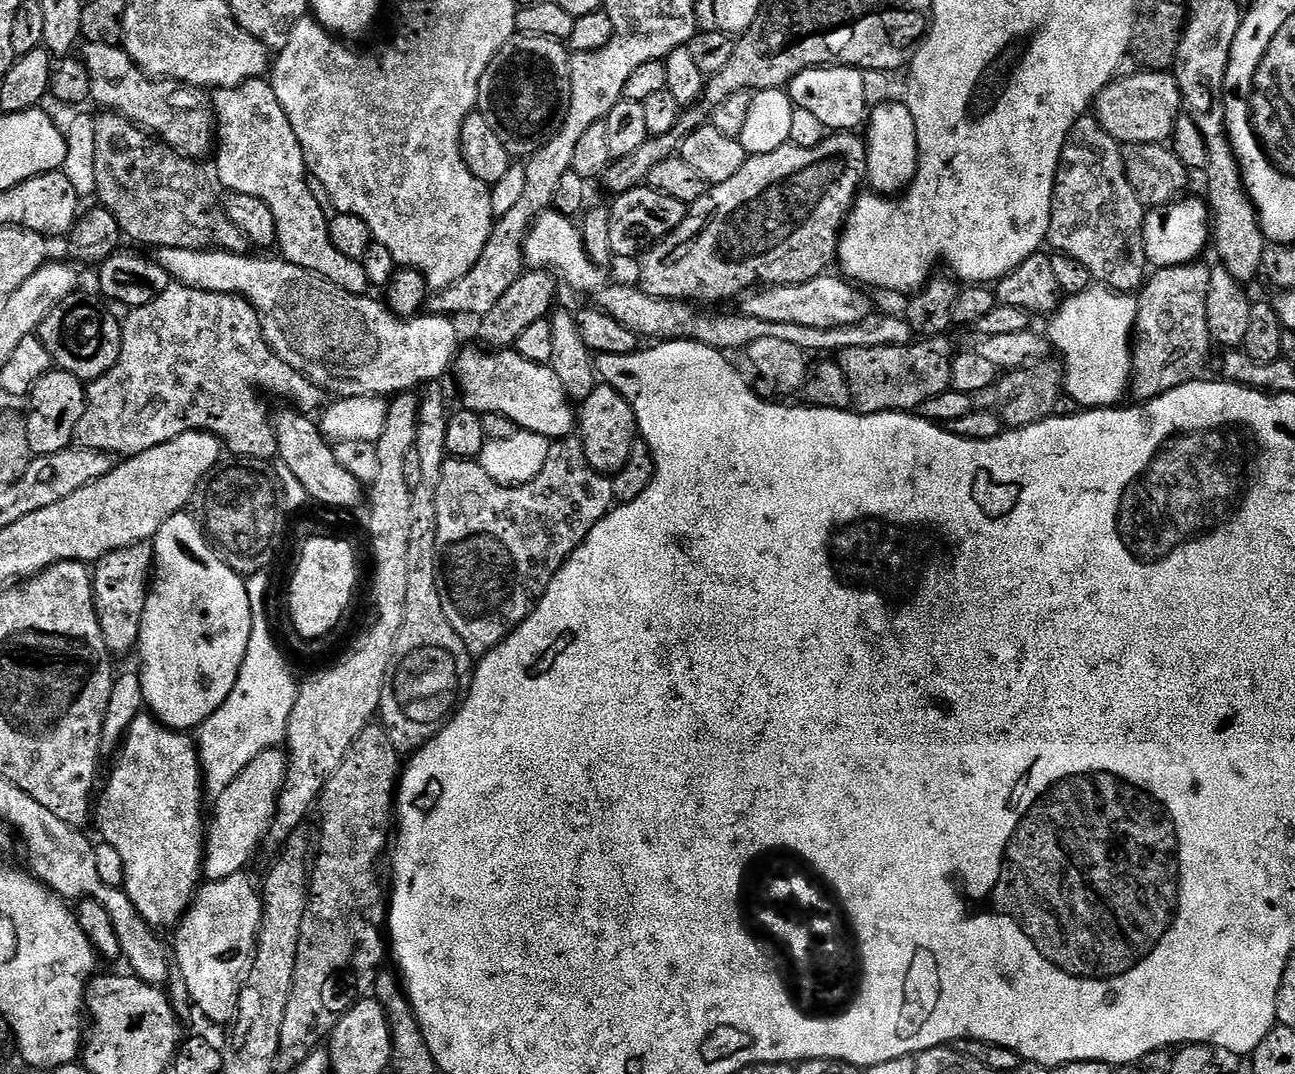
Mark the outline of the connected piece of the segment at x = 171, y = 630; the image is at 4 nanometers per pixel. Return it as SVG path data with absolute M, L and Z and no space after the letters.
M172 516L154 537L154 579L142 614L138 645L138 673L145 705L152 707L151 715L165 727L177 730L199 729L230 698L248 653L253 622L245 577L228 565L227 559L210 543L203 527L189 516Z

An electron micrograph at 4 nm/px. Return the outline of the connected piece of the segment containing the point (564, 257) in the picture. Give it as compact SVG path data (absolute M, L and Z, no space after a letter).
M555 210L543 212L533 222L524 239L524 262L529 269L547 270L555 274L576 292L595 294L606 283L605 269L595 264L586 254L579 227L569 217Z

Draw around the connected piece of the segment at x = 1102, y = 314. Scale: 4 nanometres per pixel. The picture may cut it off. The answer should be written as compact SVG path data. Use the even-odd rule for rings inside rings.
M1093 286L1077 296L1068 296L1051 313L1046 339L1056 348L1064 369L1063 391L1084 410L1119 405L1132 383L1132 338L1136 327L1138 299L1127 292Z

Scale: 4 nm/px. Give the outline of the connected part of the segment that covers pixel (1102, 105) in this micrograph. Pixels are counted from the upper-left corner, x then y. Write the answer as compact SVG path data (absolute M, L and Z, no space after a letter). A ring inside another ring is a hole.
M1139 70L1130 77L1113 79L1096 95L1096 120L1122 146L1138 142L1162 144L1171 141L1176 120L1182 114L1180 91L1171 71L1149 72Z

